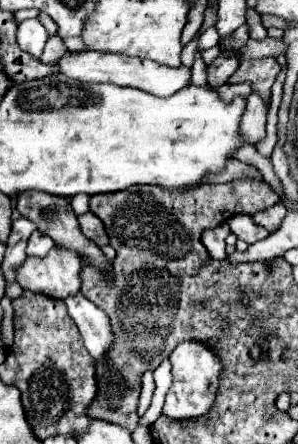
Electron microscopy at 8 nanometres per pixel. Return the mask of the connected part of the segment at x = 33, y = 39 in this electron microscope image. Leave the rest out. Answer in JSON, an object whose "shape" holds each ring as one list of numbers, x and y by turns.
{"shape":[[36,18,34,20,24,20,24,22,18,24,16,40,18,40,18,46,24,52,38,58,42,54,42,50,44,50,46,40,48,40,48,32]]}

